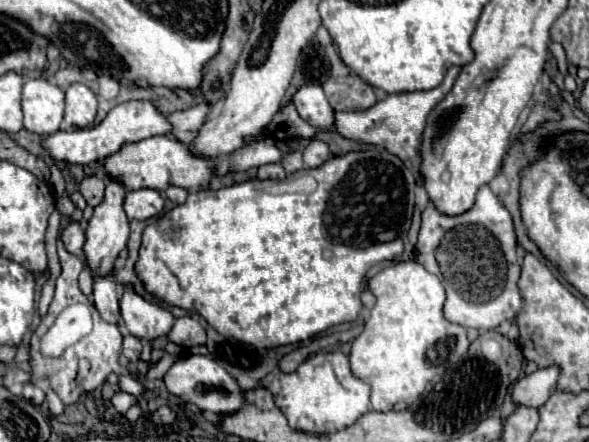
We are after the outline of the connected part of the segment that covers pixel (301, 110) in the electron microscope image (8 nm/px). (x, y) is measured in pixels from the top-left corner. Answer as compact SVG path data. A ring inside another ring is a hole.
M308 84L298 88L298 92L292 96L292 102L298 110L298 114L310 122L312 126L318 126L322 130L332 130L332 108L322 92L320 86Z

